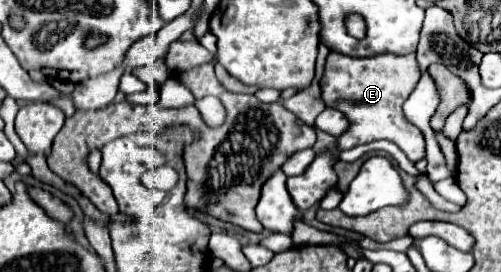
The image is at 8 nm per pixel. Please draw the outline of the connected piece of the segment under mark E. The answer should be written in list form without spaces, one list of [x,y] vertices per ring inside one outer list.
[[[329,52],[325,72],[321,78],[321,98],[327,106],[341,110],[349,118],[349,130],[337,138],[339,150],[373,140],[389,140],[397,144],[405,156],[415,164],[425,158],[425,140],[417,126],[413,126],[401,106],[415,90],[421,78],[415,54],[379,54],[377,58],[349,58],[339,52]]]

